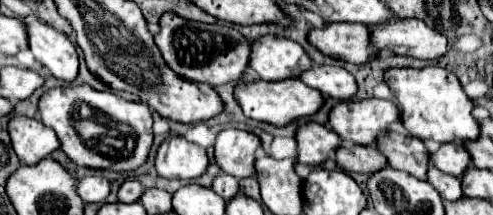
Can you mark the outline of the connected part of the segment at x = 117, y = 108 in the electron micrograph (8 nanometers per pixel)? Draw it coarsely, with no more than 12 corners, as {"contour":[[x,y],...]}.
{"contour":[[89,84],[39,98],[41,122],[79,166],[131,172],[151,112]]}

